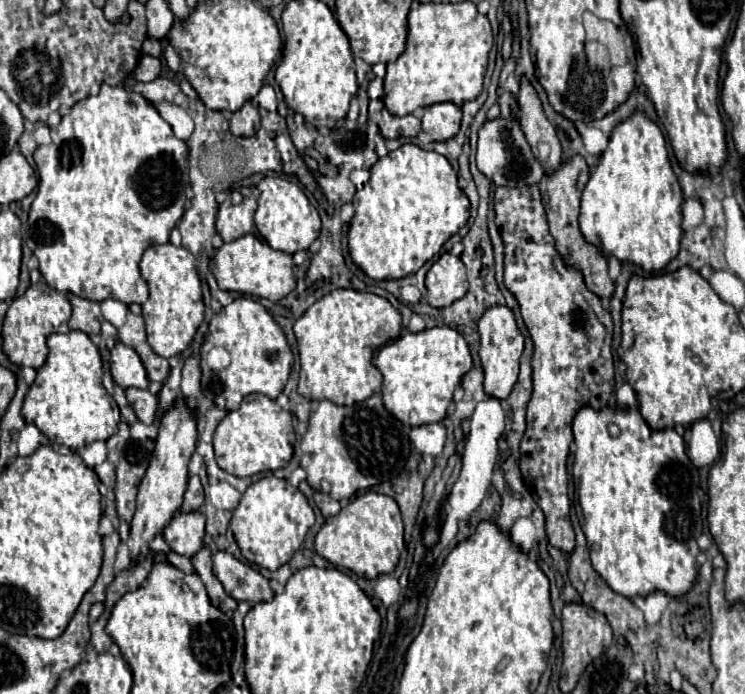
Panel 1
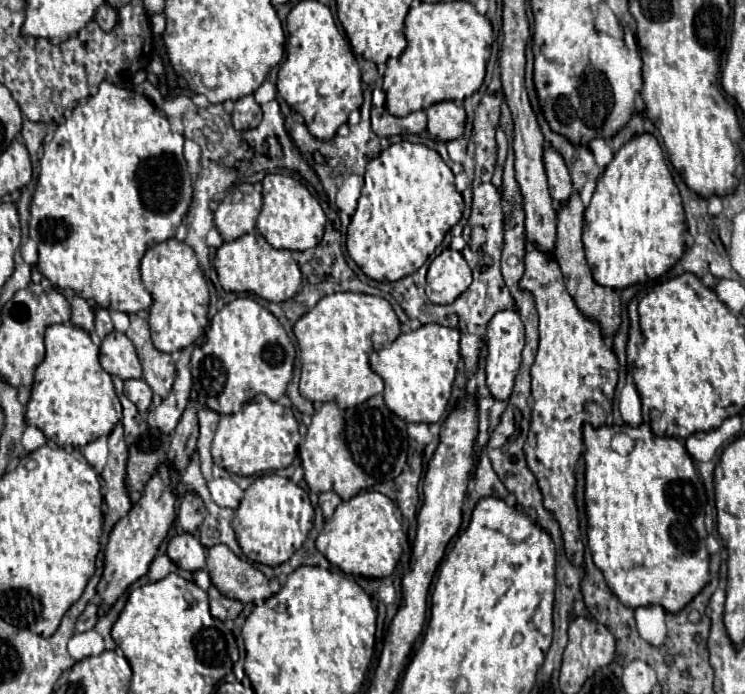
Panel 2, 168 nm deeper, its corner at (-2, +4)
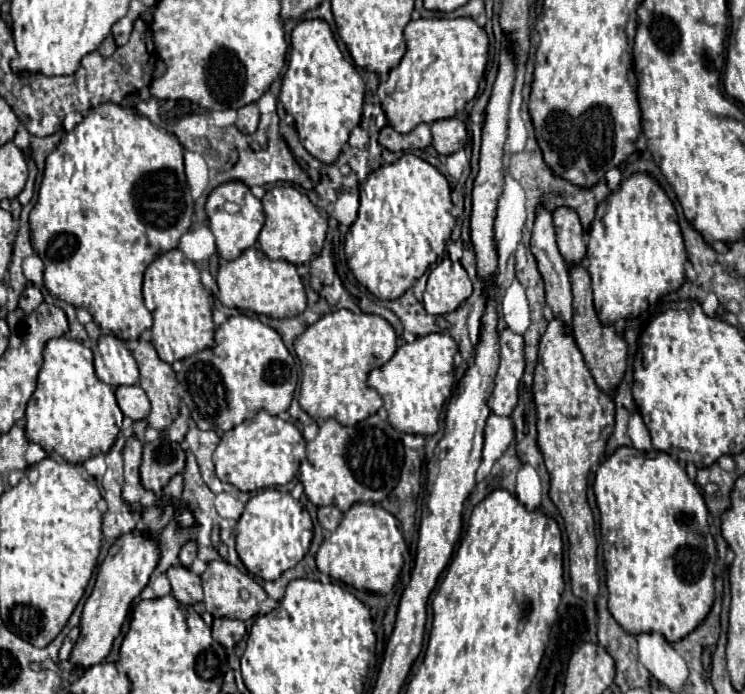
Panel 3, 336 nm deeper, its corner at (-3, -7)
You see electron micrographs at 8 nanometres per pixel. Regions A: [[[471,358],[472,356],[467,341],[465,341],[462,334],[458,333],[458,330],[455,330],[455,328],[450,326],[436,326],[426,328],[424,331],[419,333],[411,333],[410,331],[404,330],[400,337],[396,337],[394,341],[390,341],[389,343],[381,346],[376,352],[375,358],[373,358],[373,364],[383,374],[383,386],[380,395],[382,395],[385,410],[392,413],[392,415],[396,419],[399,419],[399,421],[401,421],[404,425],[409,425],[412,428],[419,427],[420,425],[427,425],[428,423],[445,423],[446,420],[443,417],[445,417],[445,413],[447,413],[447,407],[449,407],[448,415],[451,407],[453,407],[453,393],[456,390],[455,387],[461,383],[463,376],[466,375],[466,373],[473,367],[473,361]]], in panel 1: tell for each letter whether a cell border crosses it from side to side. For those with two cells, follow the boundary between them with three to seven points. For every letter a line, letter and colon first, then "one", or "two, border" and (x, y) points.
A: one

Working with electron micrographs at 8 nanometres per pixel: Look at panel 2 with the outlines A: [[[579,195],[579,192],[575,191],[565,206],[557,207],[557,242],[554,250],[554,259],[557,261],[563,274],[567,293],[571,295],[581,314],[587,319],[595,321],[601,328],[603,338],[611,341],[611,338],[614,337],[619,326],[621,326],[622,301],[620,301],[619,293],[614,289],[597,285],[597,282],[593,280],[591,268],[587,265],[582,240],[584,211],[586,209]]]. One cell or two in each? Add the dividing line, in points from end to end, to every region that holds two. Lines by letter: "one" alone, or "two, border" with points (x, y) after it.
A: one

